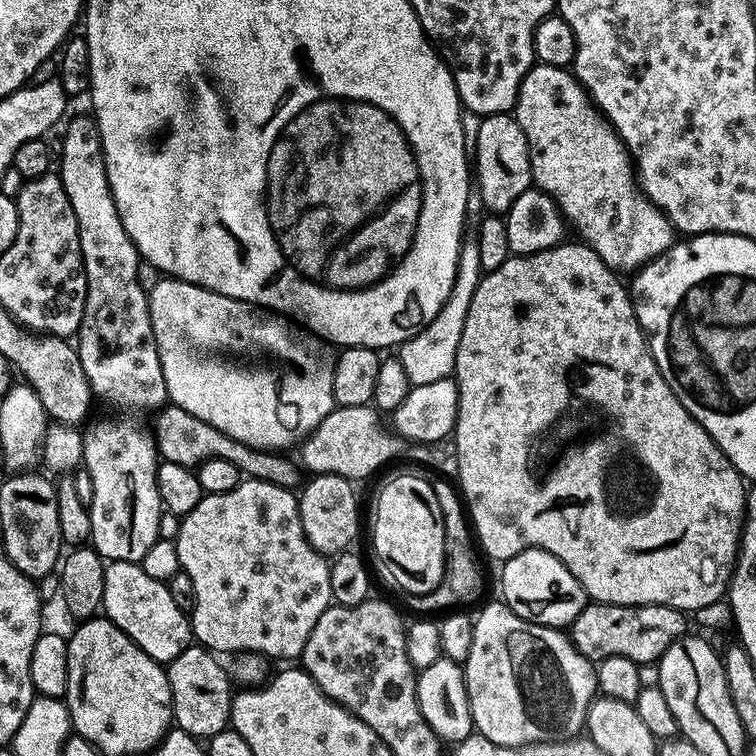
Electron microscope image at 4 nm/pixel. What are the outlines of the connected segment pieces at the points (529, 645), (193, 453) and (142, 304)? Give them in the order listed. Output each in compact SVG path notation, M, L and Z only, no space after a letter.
M503 602L488 604L480 613L475 613L474 638L470 642L470 654L462 661L462 667L464 670L464 685L468 691L468 705L472 711L472 723L475 731L479 735L490 738L490 742L501 744L507 748L518 748L525 744L571 740L579 737L585 731L588 723L588 707L591 706L598 692L596 687L596 670L593 661L587 660L561 629L547 628L544 624L535 624L529 620L518 618L518 614L512 612L508 605Z
M165 405L156 415L158 415L156 426L153 426L152 432L156 441L157 453L169 464L195 469L207 460L220 457L238 466L245 477L254 480L266 480L274 486L291 489L295 489L301 483L301 469L297 461L287 460L279 451L249 448L248 444L230 438L217 427L210 426L208 422L196 418L194 414L182 410L178 405Z
M91 115L88 116L76 116L63 125L64 145L60 152L58 148L58 175L70 198L70 206L74 206L74 214L78 218L80 249L84 259L82 267L88 279L84 317L78 333L82 370L88 379L89 389L95 395L97 392L102 399L109 400L112 404L121 404L124 408L156 410L168 400L168 391L148 313L148 292L136 277L140 268L142 269L142 261L117 207L117 199L109 179L109 166L105 159L105 142L101 139L101 126Z

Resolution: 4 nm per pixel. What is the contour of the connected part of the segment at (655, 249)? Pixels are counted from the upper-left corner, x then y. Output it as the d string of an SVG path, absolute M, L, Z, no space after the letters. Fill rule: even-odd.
M533 63L520 83L514 115L528 142L533 185L555 201L565 221L580 231L579 239L594 249L608 268L617 274L632 274L672 247L672 221L644 195L634 171L634 161L623 140L568 68Z

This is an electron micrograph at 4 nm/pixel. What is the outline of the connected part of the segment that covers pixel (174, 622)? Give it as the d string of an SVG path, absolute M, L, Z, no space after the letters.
M113 560L104 569L104 602L103 611L107 619L118 625L146 655L161 662L171 662L182 650L189 647L193 639L189 617L178 606L174 606L174 598L170 594L167 583L150 578L139 563L131 564L121 560Z

